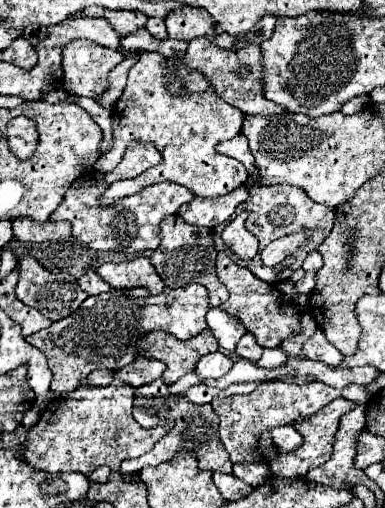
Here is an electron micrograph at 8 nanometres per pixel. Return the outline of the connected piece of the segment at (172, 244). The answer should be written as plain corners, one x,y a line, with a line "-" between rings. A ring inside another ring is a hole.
167,216
161,222
161,244
159,248
151,254
151,264
165,282
167,288
181,288
189,286
193,282
201,284
209,292
209,304
211,306
221,306
227,298
229,292
227,288
217,280
215,274
215,258
217,250
213,244
213,230
205,230
199,226
189,226
181,216

